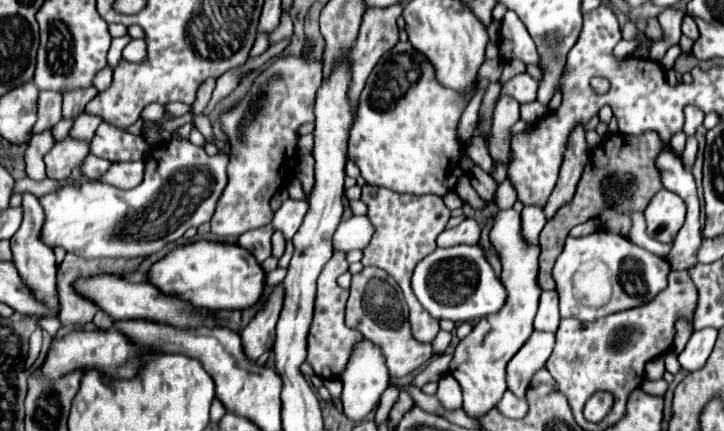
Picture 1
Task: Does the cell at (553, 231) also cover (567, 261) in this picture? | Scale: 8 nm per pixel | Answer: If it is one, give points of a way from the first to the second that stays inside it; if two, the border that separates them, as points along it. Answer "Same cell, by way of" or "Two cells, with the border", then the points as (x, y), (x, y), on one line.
Two cells, with the border (555, 289), (552, 270), (558, 256), (564, 249), (567, 237), (569, 237)

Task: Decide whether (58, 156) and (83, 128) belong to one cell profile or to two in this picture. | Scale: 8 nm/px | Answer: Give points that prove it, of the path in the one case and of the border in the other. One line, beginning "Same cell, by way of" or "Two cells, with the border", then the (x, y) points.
Two cells, with the border (68, 137), (75, 137), (76, 140), (87, 141), (87, 143), (89, 143)

